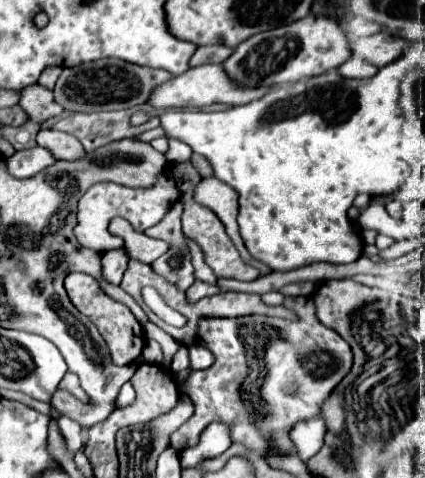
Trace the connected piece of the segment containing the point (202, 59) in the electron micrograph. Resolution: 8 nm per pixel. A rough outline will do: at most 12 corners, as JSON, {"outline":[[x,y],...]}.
{"outline":[[223,45],[199,47],[191,67],[223,63],[233,53]]}

